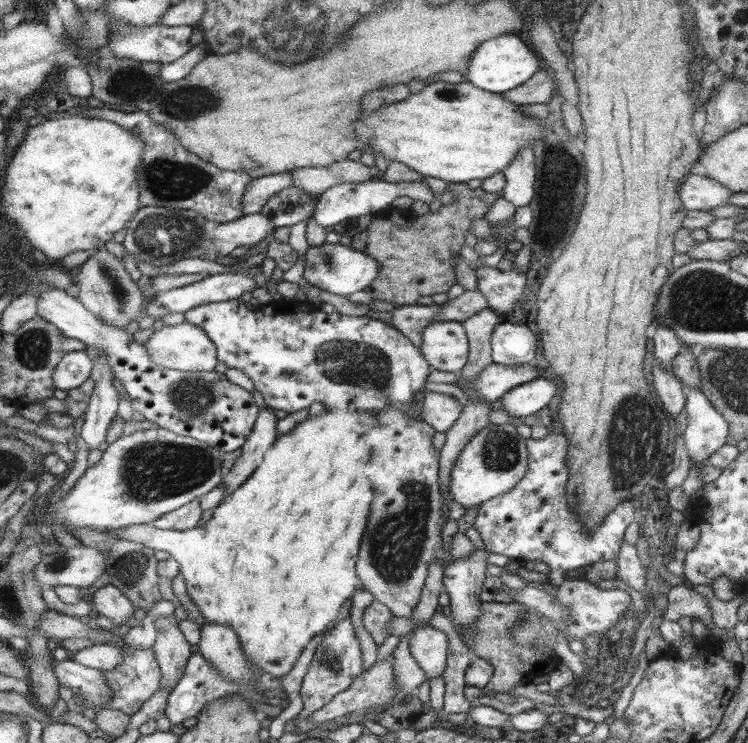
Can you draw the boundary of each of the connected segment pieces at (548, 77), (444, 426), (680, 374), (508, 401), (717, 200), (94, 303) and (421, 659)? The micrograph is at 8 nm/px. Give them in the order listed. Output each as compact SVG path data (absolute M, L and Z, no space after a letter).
M540 68L532 78L521 86L509 89L500 95L513 104L547 104L553 93L553 72Z
M425 391L419 400L419 410L420 421L431 425L436 432L444 433L460 416L462 406L450 395Z
M681 344L677 354L671 358L671 374L681 382L683 388L689 388L689 386L700 388L701 375L696 358L701 351L699 344L695 344L693 347Z
M543 377L509 389L500 398L501 409L507 416L520 421L522 418L539 412L557 392L557 386Z
M697 174L685 176L677 188L677 195L687 211L707 211L728 204L726 201L732 194L720 183Z
M101 246L96 249L95 253L85 261L80 267L80 272L77 274L75 287L78 289L77 297L101 320L105 320L109 326L113 328L123 328L127 326L131 320L138 320L139 307L143 304L140 290L135 283L132 282L130 275L125 271L125 268L120 259L117 259L107 248Z
M423 628L415 629L410 636L409 651L423 670L427 680L441 677L446 664L448 639L445 634L427 634Z

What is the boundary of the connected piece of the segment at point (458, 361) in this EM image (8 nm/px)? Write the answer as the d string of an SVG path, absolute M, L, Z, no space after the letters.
M457 321L430 322L421 331L421 352L431 369L457 372L468 360L468 337Z

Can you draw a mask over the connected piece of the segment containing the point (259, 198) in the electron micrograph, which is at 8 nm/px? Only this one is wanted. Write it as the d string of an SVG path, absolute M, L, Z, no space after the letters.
M290 172L261 176L251 180L244 195L240 197L240 208L243 209L243 214L260 213L261 208L271 196L289 188L290 185Z

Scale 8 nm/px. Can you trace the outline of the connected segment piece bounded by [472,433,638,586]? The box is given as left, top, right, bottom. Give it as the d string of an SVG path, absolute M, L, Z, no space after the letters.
M547 433L541 439L525 439L528 445L528 470L517 486L478 506L472 527L477 530L485 551L503 554L523 564L529 560L549 566L547 580L559 586L565 582L565 573L589 566L599 560L616 559L621 548L627 524L636 520L636 501L623 500L603 518L593 532L587 533L583 522L569 508L565 498L565 483L569 468L569 442L562 434Z

